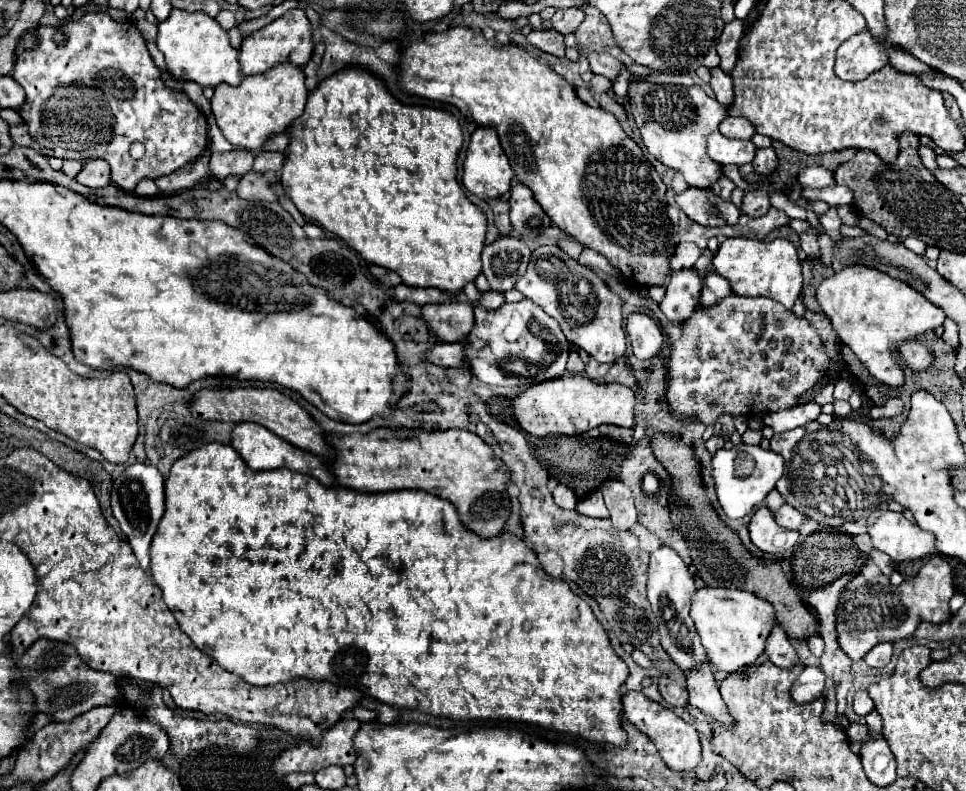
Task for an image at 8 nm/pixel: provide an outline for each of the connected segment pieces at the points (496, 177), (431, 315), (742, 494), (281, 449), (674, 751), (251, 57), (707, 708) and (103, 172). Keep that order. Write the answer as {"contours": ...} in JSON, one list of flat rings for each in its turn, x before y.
{"contours":[[[476,128,476,132,470,138,470,146,468,146,468,154,464,160,464,174,462,174,462,184,466,186,468,192,472,192,474,196,482,198,482,200,492,200,492,198,500,198,502,194,506,194,512,186,512,178,514,172,510,168,510,162,500,146,498,134,494,128]],[[458,300,444,304,426,304,420,308,420,318,438,340,462,342,474,326,474,308,468,302]],[[740,444,736,448,718,450,718,454,712,458,712,478,716,484,718,502,728,514,728,518,744,518,754,508,758,508,766,498,766,494,776,486,782,474,784,474,784,458,760,446]],[[244,422,244,424,234,424,232,434,230,434,230,446,246,460,246,464,252,470,274,470,274,468,288,468,292,472,300,472,300,474,310,474,316,480,320,480,322,484,330,486,334,482,334,476,330,472,330,468,326,466,326,462,306,450,300,450,296,446,290,446,286,440,270,434,270,430,266,430,264,426,252,424,252,422]],[[642,692,624,694,622,706,624,706,624,710,622,710,624,716,656,744,662,760,666,762,666,766,670,770,682,772,682,770,692,770,698,766,698,762,700,762,700,740,698,740,698,732,694,730,694,726,686,724,680,716,676,716,672,710,660,706,658,702,644,698]],[[294,8,286,12,284,16,276,18,272,24,264,26,262,30,254,32,252,36,246,36,240,48,240,66,244,76,254,76,254,74,264,74,276,64,290,62,294,66,304,68,308,60,312,58,314,52,314,42,312,42,312,32,310,32,310,22,304,14,304,10]],[[708,664,698,666,690,674,686,674,688,682,688,694,690,694,690,706,702,710,710,720,718,722,720,726,730,728,732,718,726,710,726,704,718,692,718,686,712,676,712,668]],[[92,160,92,162,84,164,84,168,76,176,76,180,88,188,102,188,102,186,110,184,110,166,106,166,106,162,102,162,102,160]]]}

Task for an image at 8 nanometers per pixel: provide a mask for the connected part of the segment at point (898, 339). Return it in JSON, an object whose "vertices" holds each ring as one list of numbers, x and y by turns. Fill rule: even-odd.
{"vertices":[[848,266,826,278,816,288,816,300,840,340,860,358,874,378,892,388,904,382,904,372,892,358,894,346,942,326,946,318,938,306,930,306,930,302,908,284,866,266]]}

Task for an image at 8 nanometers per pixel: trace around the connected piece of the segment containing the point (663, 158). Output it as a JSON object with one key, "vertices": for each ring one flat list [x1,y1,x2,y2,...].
{"vertices":[[642,78,630,80,626,98,630,102,630,110,644,146,658,162,682,174,684,180,696,188,708,188,718,180,722,174,720,166,706,154,708,134,714,132,724,118,728,118,726,108,718,100,710,98,700,86,684,88,672,84,656,84]]}

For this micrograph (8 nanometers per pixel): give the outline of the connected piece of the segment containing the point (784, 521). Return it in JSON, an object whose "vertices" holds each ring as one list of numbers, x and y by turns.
{"vertices":[[782,504,782,506,780,506,778,510,774,510,772,514,774,514,776,524,782,526,782,528,786,528,786,530,798,530,800,524,804,522,804,516,802,516,798,510,790,508,788,504]]}

